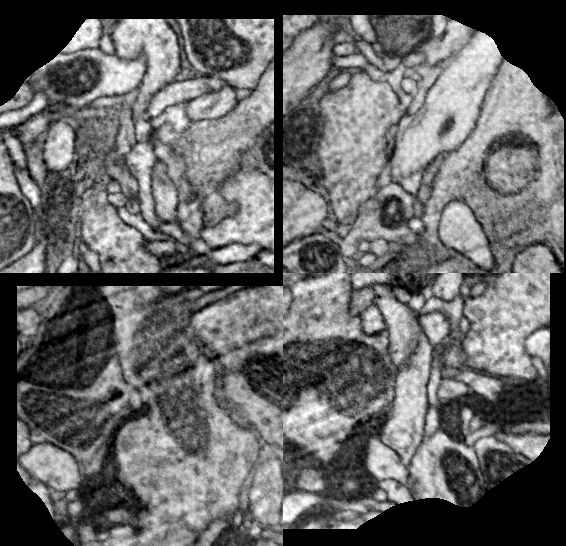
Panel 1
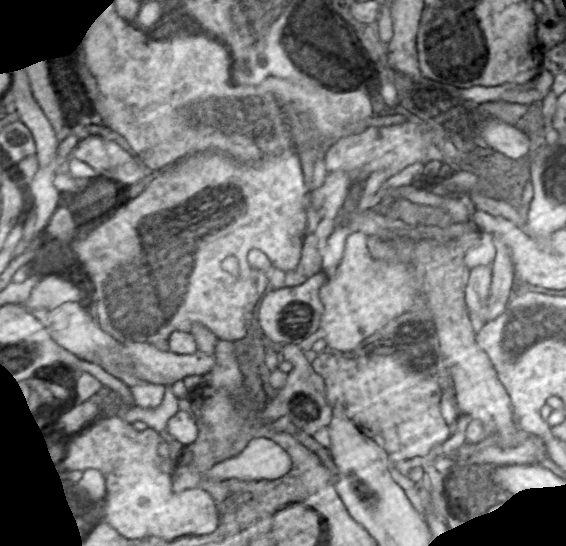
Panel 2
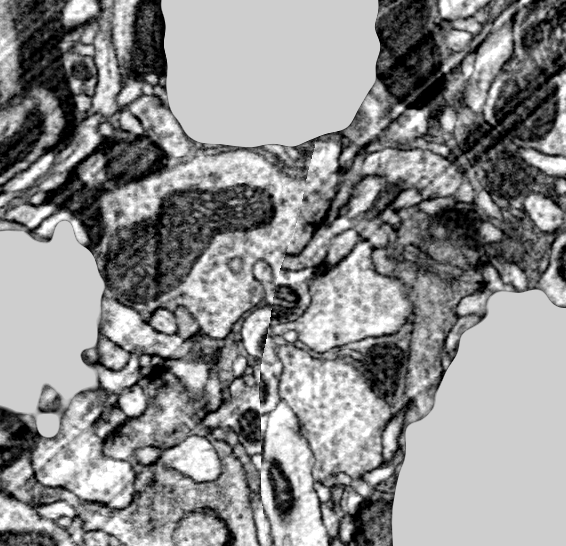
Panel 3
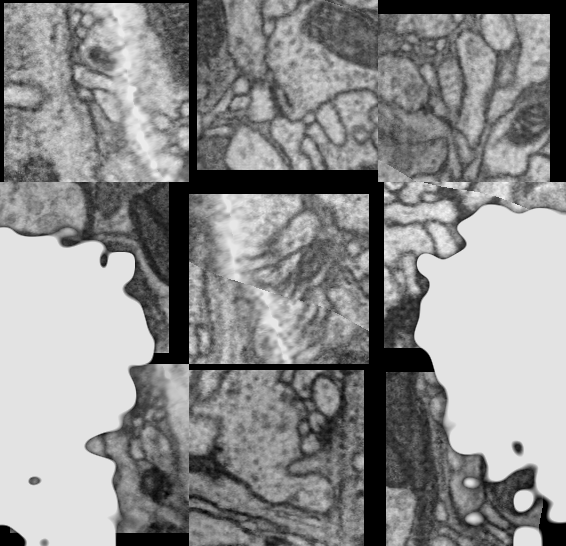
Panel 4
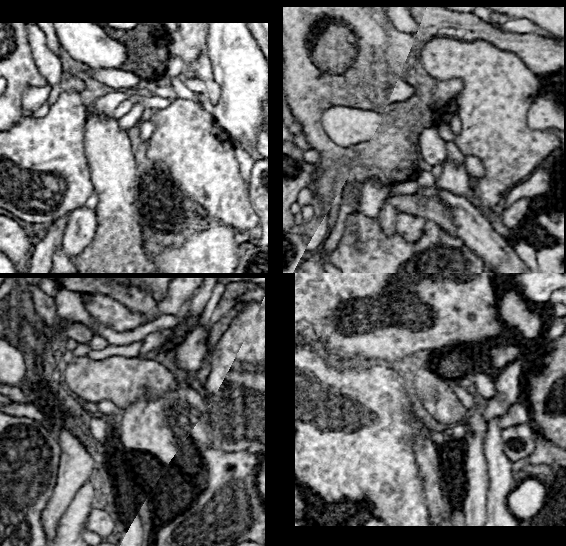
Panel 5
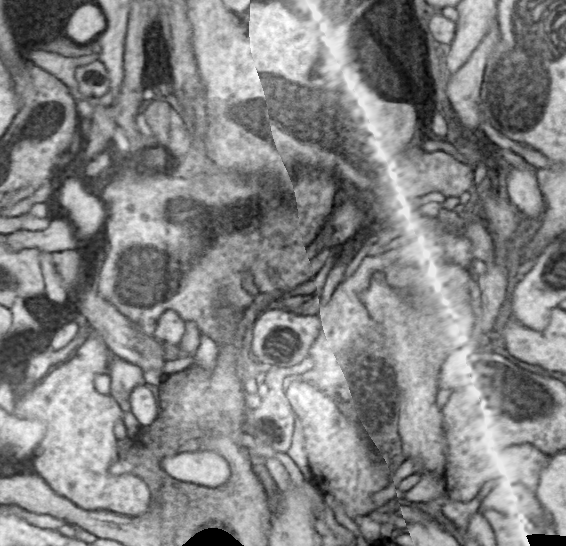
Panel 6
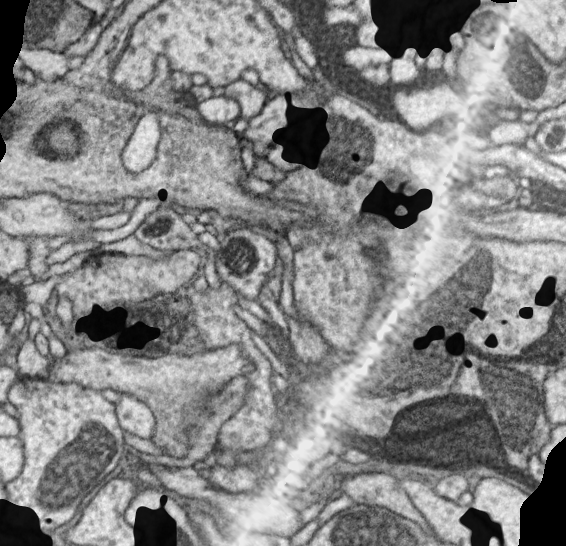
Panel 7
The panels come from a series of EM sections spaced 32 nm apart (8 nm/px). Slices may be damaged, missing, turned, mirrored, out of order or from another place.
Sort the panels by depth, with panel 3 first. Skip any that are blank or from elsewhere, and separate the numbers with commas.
3, 2, 1, 5, 6, 7, 4

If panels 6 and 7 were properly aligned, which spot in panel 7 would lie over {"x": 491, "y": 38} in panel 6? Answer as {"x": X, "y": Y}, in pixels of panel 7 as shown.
{"x": 428, "y": 531}

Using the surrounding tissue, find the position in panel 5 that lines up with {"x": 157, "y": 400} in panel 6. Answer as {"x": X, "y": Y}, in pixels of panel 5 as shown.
{"x": 419, "y": 153}

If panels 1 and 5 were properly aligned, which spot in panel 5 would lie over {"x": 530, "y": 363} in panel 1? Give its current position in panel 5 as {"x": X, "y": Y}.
{"x": 546, "y": 137}

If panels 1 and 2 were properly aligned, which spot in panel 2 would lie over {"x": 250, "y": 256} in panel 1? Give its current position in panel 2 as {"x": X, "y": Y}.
{"x": 325, "y": 266}

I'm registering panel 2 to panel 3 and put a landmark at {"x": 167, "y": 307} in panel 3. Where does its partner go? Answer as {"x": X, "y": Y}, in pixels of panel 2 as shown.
{"x": 181, "y": 327}

